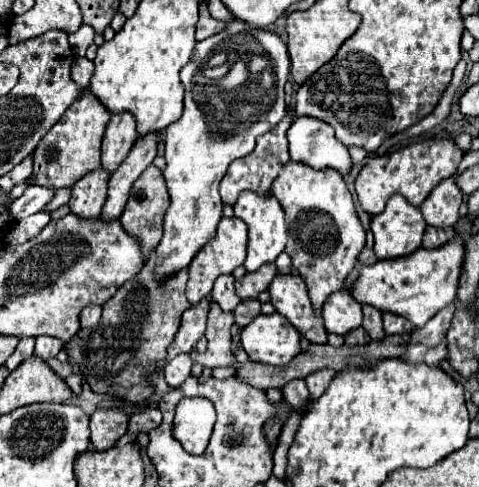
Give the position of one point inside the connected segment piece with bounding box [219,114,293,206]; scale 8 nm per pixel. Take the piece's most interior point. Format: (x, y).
(255, 172)

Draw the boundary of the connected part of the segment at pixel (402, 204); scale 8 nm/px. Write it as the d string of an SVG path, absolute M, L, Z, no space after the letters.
M401 194L389 198L385 210L371 220L375 236L375 256L379 260L399 258L421 248L427 224L419 208L413 208Z

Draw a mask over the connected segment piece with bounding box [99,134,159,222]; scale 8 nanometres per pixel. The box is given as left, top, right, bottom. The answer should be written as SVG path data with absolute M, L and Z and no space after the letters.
M147 134L145 138L139 138L139 142L131 148L123 164L111 174L109 188L107 188L107 202L99 216L103 222L119 220L119 216L123 214L133 182L157 156L157 138L159 134Z

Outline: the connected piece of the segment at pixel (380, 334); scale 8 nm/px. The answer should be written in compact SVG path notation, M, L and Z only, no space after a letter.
M363 306L363 328L371 336L371 340L385 338L383 324L381 324L381 312L373 306Z

